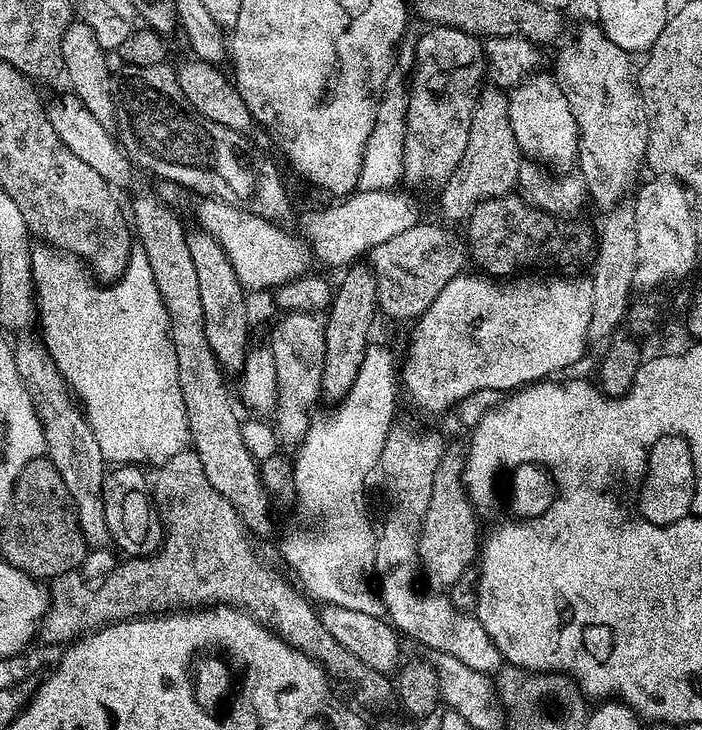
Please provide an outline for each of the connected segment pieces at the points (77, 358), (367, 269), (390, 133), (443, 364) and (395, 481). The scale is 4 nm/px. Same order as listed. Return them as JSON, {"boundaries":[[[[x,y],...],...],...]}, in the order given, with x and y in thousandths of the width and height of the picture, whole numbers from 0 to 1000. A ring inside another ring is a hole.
{"boundaries":[[[[51,337],[44,341],[46,353],[46,388],[51,390],[51,421],[54,423],[54,455],[60,462],[64,479],[80,499],[85,510],[85,519],[100,533],[101,541],[110,549],[120,552],[117,568],[125,577],[125,586],[134,595],[140,605],[140,616],[145,616],[145,627],[160,638],[226,638],[234,636],[248,622],[254,622],[262,614],[269,612],[268,574],[265,559],[259,551],[259,534],[254,523],[254,490],[248,485],[245,459],[239,456],[239,432],[236,419],[225,403],[225,392],[219,392],[219,375],[214,371],[214,359],[208,359],[208,348],[198,337],[189,338],[182,363],[170,384],[154,388],[138,386],[128,377],[127,368],[107,351],[98,351],[94,345],[83,345],[67,337]]],[[[509,359],[489,368],[490,379],[484,390],[479,389],[472,421],[466,423],[462,438],[464,458],[464,496],[459,501],[456,542],[477,549],[489,544],[500,532],[504,518],[519,495],[519,486],[527,481],[524,459],[530,455],[530,442],[538,434],[536,408],[536,377],[523,359]],[[479,542],[479,544],[477,544]]],[[[566,85],[558,93],[558,108],[550,112],[547,129],[541,133],[541,144],[536,152],[536,171],[533,178],[527,178],[527,189],[521,189],[521,200],[516,205],[516,225],[509,244],[509,253],[514,263],[550,263],[563,259],[571,251],[575,237],[573,205],[578,178],[578,145],[581,144],[578,111],[583,104],[583,89]]],[[[657,375],[648,378],[635,392],[630,392],[630,403],[618,408],[615,418],[608,422],[598,437],[591,442],[587,455],[587,467],[581,471],[581,489],[575,493],[575,510],[573,504],[573,537],[583,542],[604,564],[637,566],[655,547],[675,540],[681,534],[704,534],[709,540],[724,540],[731,534],[739,534],[754,526],[791,516],[791,510],[813,505],[815,499],[823,496],[835,486],[838,475],[836,448],[840,447],[842,425],[845,423],[845,399],[838,381],[828,377],[822,384],[781,384],[781,389],[758,389],[756,381],[739,386],[715,386],[711,389],[705,381],[697,381],[689,375],[667,378]]],[[[567,592],[547,608],[538,637],[538,647],[547,651],[553,685],[558,689],[558,697],[547,712],[547,730],[543,727],[536,737],[533,800],[538,807],[546,837],[571,873],[583,871],[615,888],[617,895],[641,896],[652,901],[658,912],[667,912],[677,921],[705,923],[715,914],[712,892],[677,842],[651,836],[638,823],[637,815],[621,808],[603,811],[593,801],[593,789],[595,795],[595,785],[600,782],[598,727],[604,705],[613,693],[618,644],[624,644],[635,604],[621,592],[598,592],[594,597]]]]}

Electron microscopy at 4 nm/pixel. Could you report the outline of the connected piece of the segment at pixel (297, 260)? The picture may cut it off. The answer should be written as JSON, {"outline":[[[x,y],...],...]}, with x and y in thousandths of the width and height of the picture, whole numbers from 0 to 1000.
{"outline":[[[291,271],[279,285],[279,301],[289,316],[308,327],[311,337],[322,345],[339,386],[355,401],[392,397],[400,389],[413,388],[440,371],[439,360],[444,351],[415,323],[403,318],[397,305],[376,301],[352,290],[348,285],[336,285],[315,274]]]}

